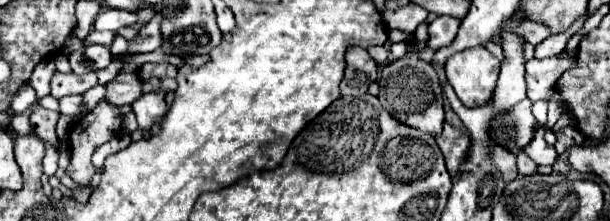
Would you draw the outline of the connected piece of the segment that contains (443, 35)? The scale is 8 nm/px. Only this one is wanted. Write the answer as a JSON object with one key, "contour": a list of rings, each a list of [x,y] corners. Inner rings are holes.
{"contour":[[[437,16],[431,24],[429,24],[429,46],[433,50],[441,48],[441,46],[449,46],[457,34],[461,22],[457,22],[457,18],[449,18],[449,16]]]}

